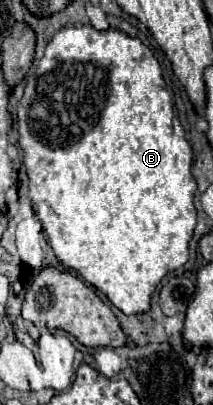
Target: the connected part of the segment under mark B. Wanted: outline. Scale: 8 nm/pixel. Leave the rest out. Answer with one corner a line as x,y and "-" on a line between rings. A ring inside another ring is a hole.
92,25
82,27
64,27
60,29
48,43
44,57
40,59
34,75
28,79
24,97
18,107
18,145
24,153
24,165
28,171
28,197
34,203
34,211
42,221
44,235
54,249
60,265
68,271
74,271
80,279
102,291
112,305
116,305
124,315
146,313
150,309
150,299
156,285
168,271
182,267
188,261
188,247
192,241
192,233
196,227
196,209
194,209
194,193
196,181
192,177
192,149
186,141
185,132
172,109
172,97
166,91
166,83
162,79
160,65
146,45
138,39
130,39
120,31
108,29
106,33
96,31

